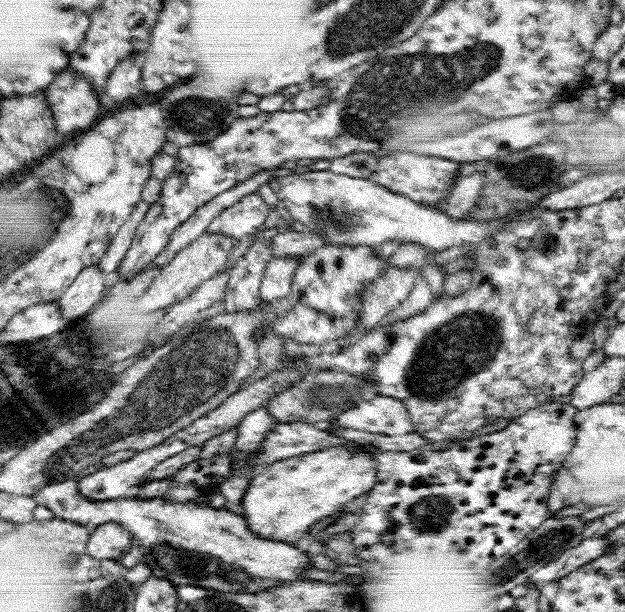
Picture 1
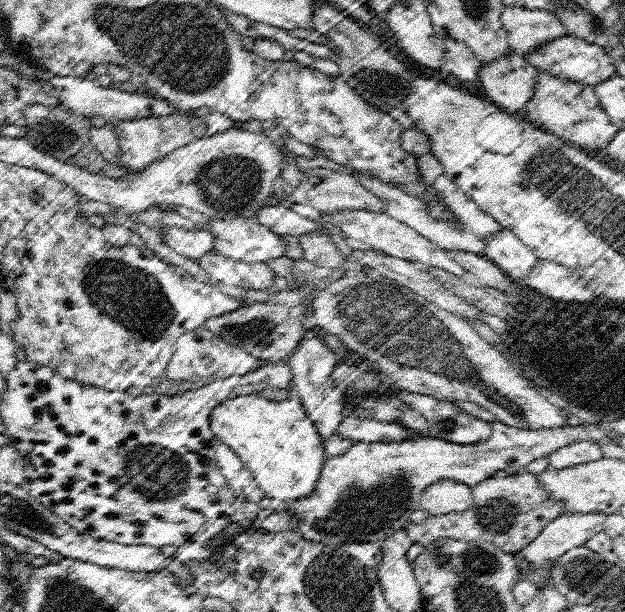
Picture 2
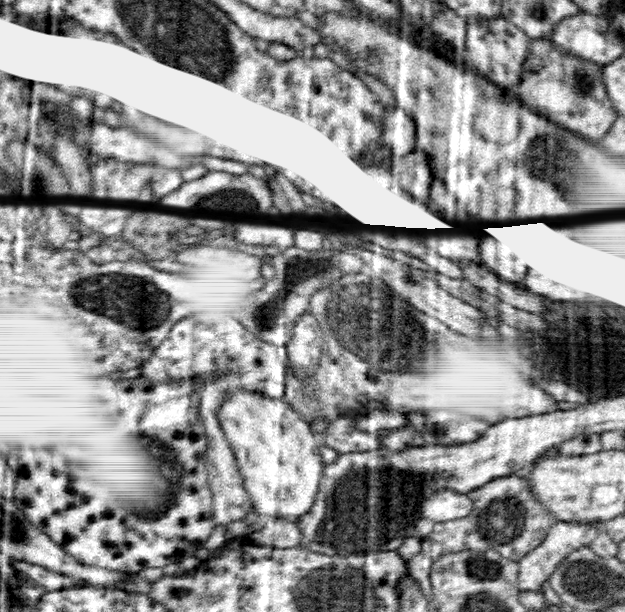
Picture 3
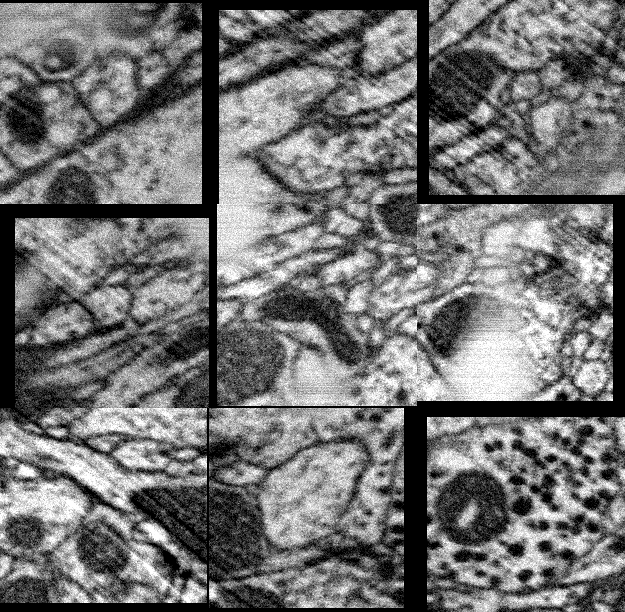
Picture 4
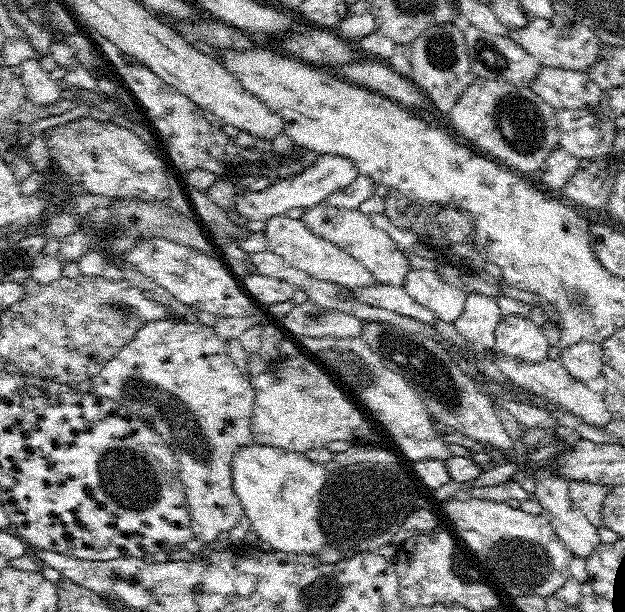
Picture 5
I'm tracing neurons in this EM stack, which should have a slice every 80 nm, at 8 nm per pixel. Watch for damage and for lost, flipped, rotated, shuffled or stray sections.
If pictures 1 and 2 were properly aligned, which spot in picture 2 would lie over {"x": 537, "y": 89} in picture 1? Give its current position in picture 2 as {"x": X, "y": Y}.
{"x": 51, "y": 49}

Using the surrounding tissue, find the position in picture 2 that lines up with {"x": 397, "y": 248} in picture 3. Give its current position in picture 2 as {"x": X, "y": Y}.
{"x": 410, "y": 255}

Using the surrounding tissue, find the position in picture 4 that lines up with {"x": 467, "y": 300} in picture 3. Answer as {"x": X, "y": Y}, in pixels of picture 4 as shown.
{"x": 144, "y": 350}

